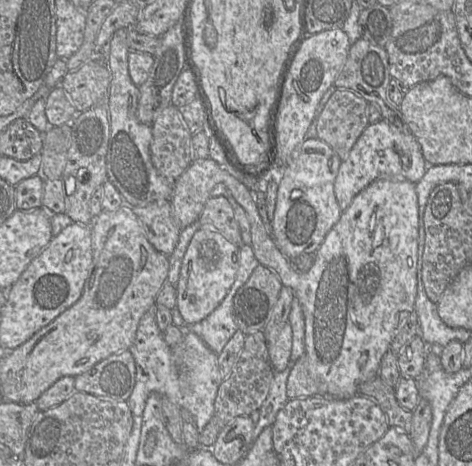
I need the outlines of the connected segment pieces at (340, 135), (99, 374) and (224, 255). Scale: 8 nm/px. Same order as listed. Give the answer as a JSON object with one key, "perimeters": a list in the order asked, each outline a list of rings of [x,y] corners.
{"perimeters":[[[[338,88],[316,117],[318,138],[330,145],[341,160],[347,157],[357,139],[369,125],[367,106],[368,102],[357,93]]],[[[129,350],[110,355],[75,378],[75,391],[127,401],[135,385],[135,361]]],[[[199,228],[184,255],[176,286],[176,308],[187,325],[209,316],[223,301],[233,285],[239,269],[239,247],[212,228]]]]}

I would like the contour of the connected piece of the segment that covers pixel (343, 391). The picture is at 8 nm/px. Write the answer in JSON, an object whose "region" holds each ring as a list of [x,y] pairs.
{"region":[[[211,158],[199,159],[193,161],[187,170],[174,183],[171,203],[174,211],[174,219],[180,229],[184,229],[198,221],[206,202],[210,199],[214,188],[223,183],[235,200],[245,209],[248,219],[251,224],[252,246],[254,253],[260,264],[272,270],[281,280],[284,286],[293,290],[294,297],[301,304],[305,318],[305,356],[308,360],[308,370],[312,375],[315,375],[326,386],[327,396],[336,399],[349,399],[358,394],[358,388],[362,383],[365,383],[378,375],[380,362],[382,357],[389,350],[391,340],[399,327],[399,321],[408,313],[415,312],[414,302],[417,294],[417,283],[419,274],[419,256],[418,256],[418,238],[419,238],[419,206],[416,193],[415,183],[407,180],[390,180],[377,179],[360,191],[352,200],[349,207],[341,214],[339,221],[326,235],[323,243],[315,253],[315,261],[313,266],[305,273],[298,272],[292,265],[291,261],[282,253],[273,237],[273,227],[268,231],[258,210],[257,203],[252,195],[251,190],[244,185],[240,180],[225,170],[220,164]]]}

